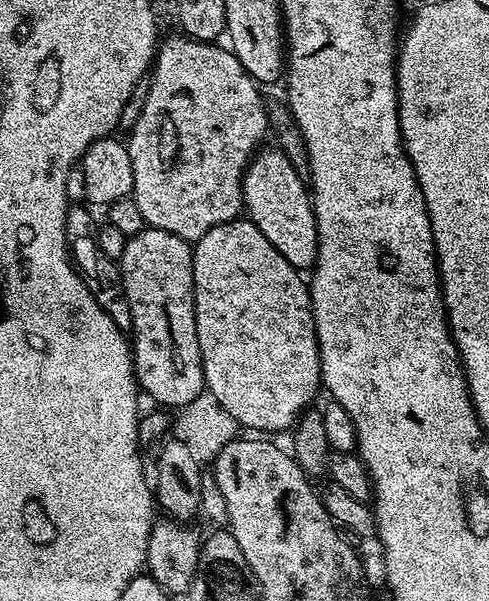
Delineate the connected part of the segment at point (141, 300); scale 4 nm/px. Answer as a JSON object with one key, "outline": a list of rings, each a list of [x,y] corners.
{"outline":[[[145,226],[140,233],[129,236],[120,260],[122,293],[128,301],[132,317],[132,354],[134,374],[139,388],[155,399],[162,409],[181,409],[196,400],[204,390],[200,341],[196,337],[194,312],[194,253],[191,244],[164,229]]]}

